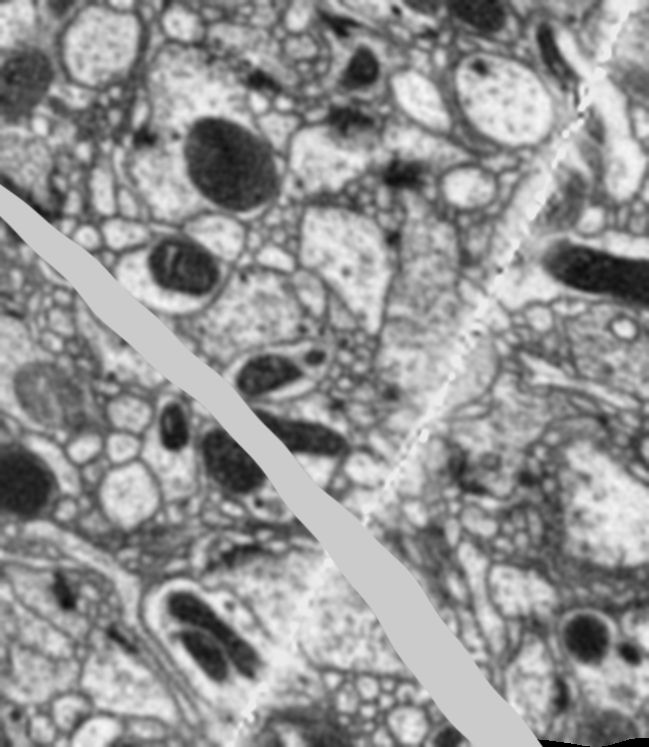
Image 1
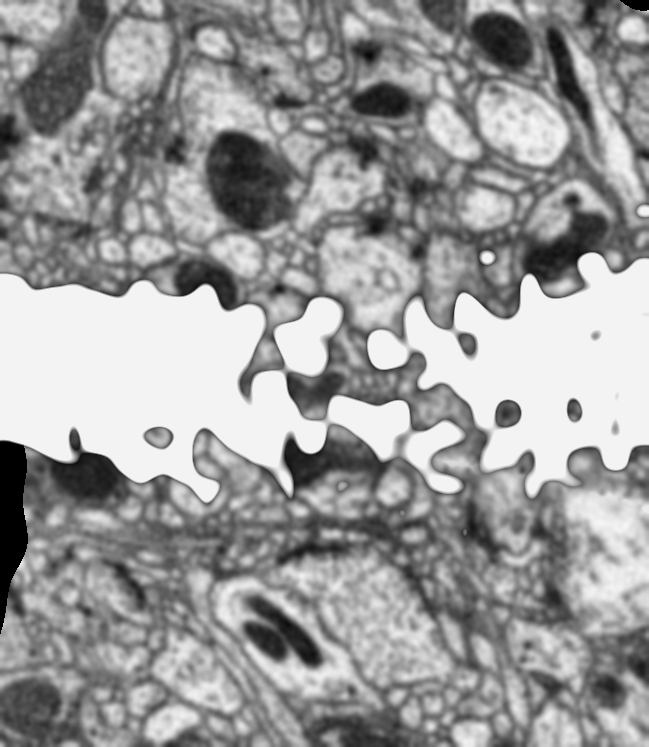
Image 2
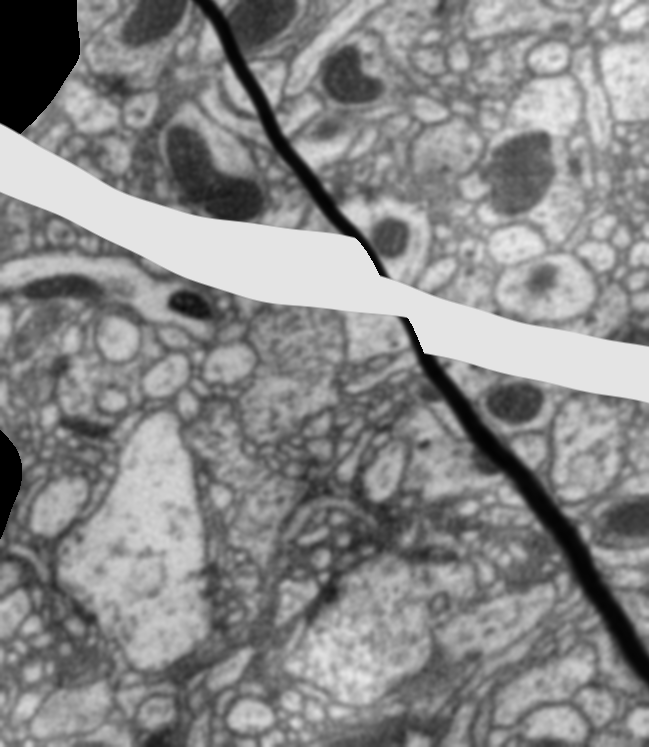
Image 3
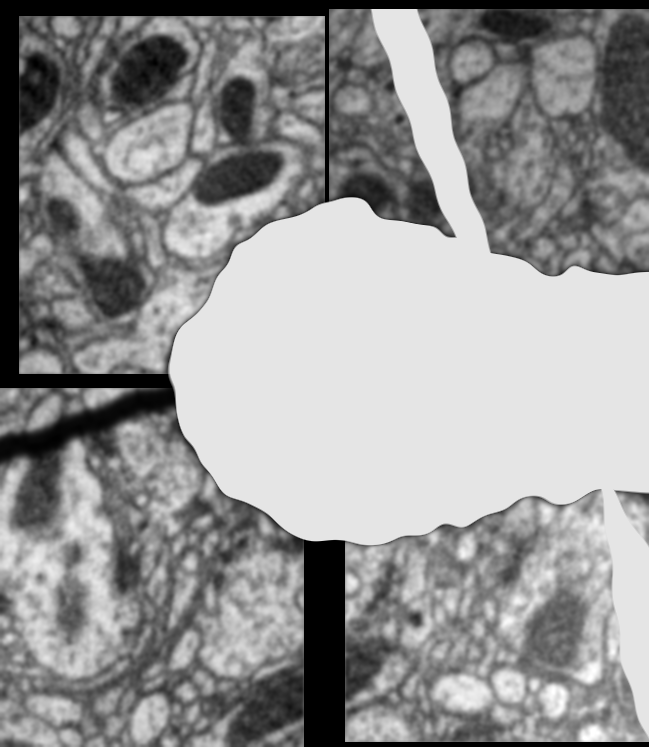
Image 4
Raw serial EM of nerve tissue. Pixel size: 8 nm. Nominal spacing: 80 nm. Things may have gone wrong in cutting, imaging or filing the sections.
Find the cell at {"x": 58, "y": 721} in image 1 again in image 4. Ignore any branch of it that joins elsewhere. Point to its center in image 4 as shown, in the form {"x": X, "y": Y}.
{"x": 509, "y": 686}

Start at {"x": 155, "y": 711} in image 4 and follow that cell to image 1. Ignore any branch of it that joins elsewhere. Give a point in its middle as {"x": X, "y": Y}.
{"x": 408, "y": 724}

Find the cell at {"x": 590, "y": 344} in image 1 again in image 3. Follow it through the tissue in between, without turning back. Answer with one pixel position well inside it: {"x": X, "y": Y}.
{"x": 79, "y": 379}

